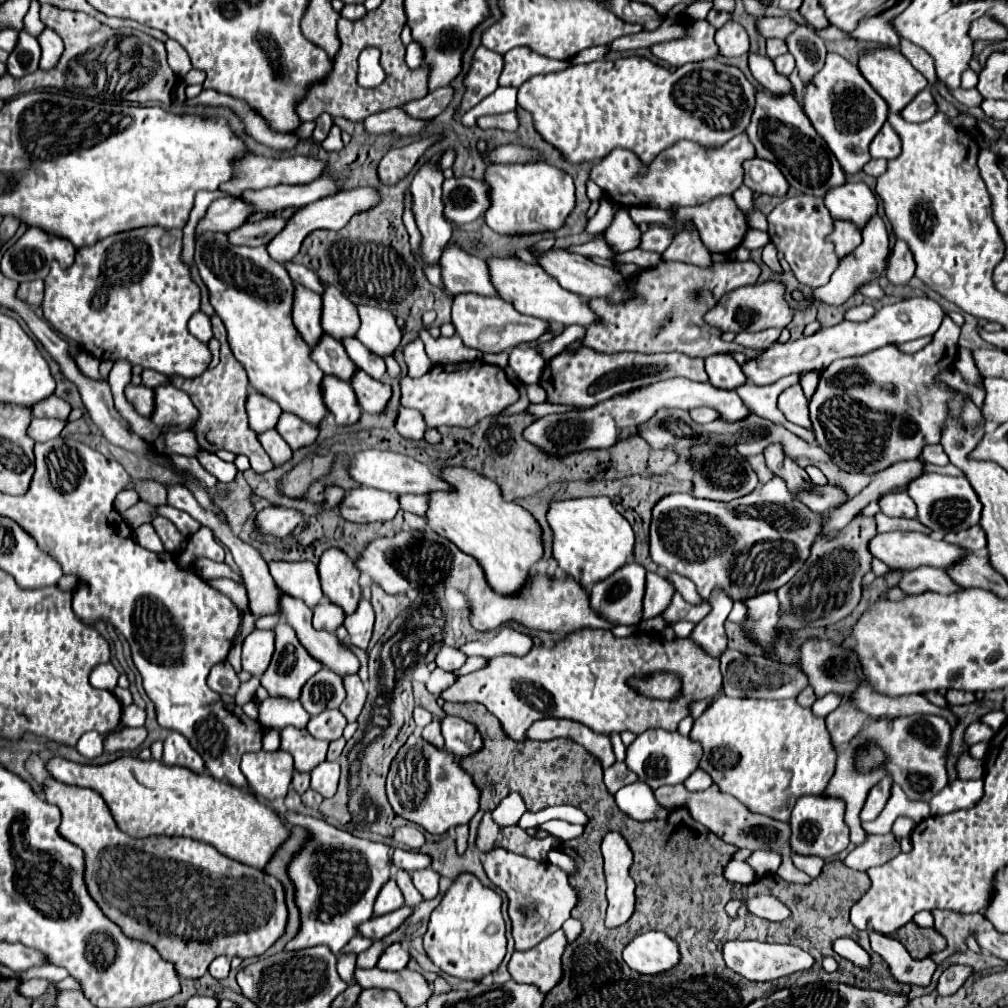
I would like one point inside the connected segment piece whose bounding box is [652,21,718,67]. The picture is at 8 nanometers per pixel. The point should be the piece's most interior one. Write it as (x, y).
(699, 45)

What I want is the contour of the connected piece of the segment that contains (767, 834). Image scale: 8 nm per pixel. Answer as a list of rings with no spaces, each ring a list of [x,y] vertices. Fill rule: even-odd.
[[[668,785],[668,787],[659,787],[654,790],[654,795],[658,799],[658,803],[664,805],[664,807],[686,805],[690,809],[692,817],[698,823],[702,823],[706,829],[710,829],[716,837],[720,837],[724,843],[730,843],[730,845],[736,845],[736,847],[742,847],[742,849],[750,849],[750,851],[764,849],[764,847],[776,847],[776,849],[780,849],[780,853],[784,853],[784,865],[780,865],[778,875],[782,879],[786,879],[786,881],[802,883],[802,885],[808,885],[812,881],[812,877],[808,877],[804,871],[796,869],[794,863],[790,861],[792,851],[788,849],[788,837],[790,837],[790,825],[788,823],[772,821],[770,817],[760,817],[756,813],[750,813],[740,801],[736,801],[730,795],[720,793],[716,789],[716,785],[708,787],[706,791],[696,791],[696,793],[686,791],[684,785],[674,785],[674,787]]]

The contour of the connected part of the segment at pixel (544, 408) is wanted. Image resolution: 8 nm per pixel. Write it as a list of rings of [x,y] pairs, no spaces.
[[[542,403],[542,405],[530,405],[528,411],[536,417],[544,417],[550,413],[568,413],[568,411],[578,411],[582,407],[566,407],[566,405],[554,405],[554,403]]]

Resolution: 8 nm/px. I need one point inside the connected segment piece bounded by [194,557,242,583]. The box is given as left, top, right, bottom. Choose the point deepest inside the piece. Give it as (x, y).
(208, 569)

